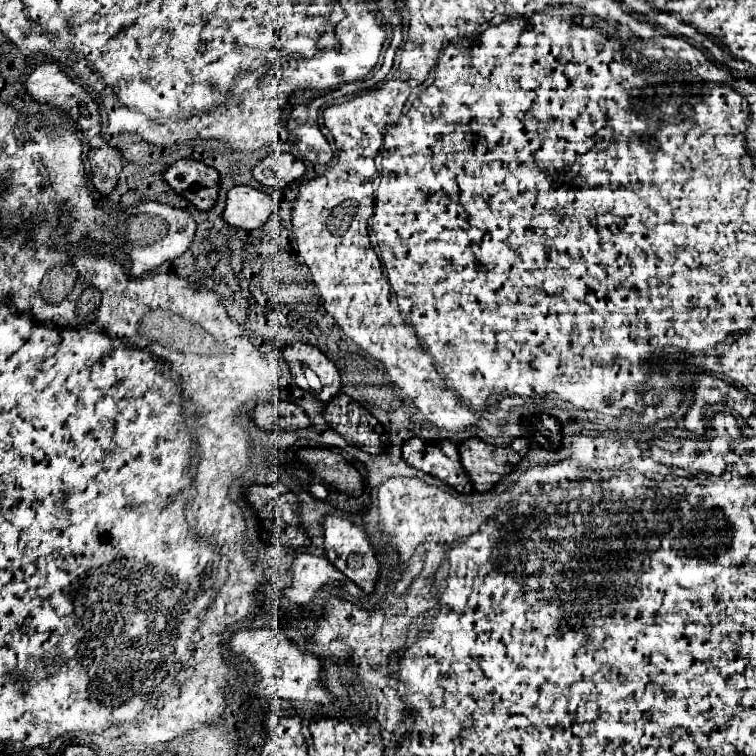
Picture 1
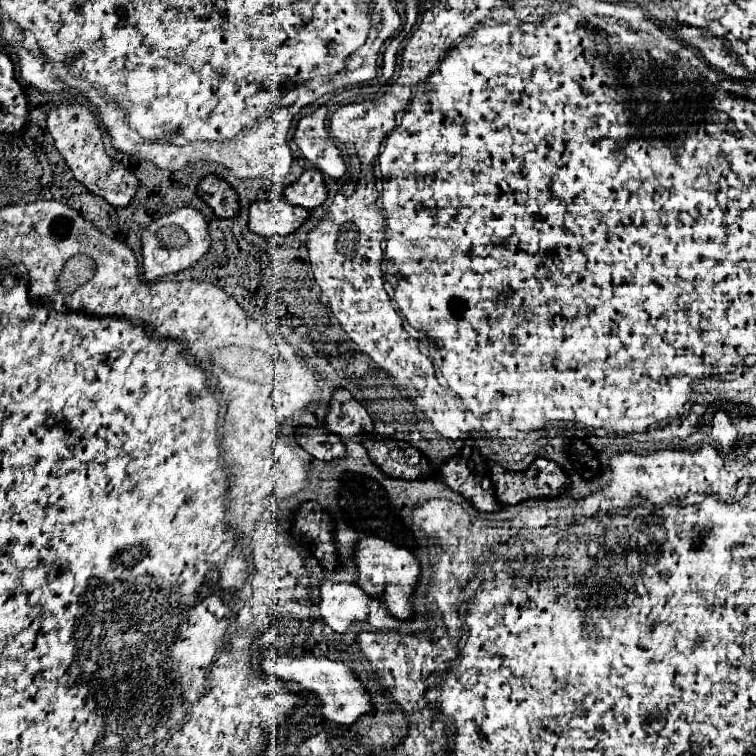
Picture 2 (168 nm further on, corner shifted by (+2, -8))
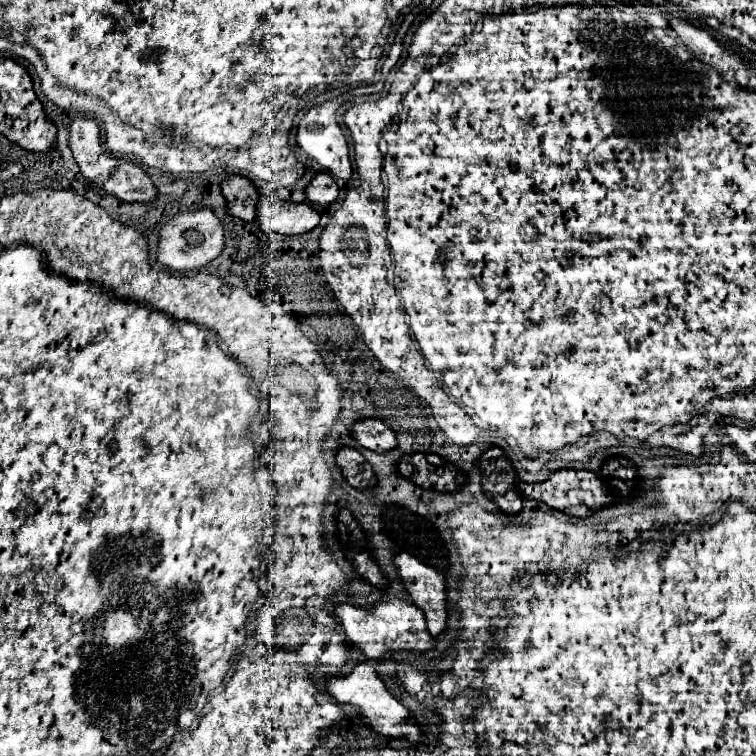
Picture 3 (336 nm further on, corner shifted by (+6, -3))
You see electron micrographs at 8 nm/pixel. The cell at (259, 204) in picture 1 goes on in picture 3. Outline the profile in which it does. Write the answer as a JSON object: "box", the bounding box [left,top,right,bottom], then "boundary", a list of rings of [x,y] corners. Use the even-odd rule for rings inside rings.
{"box":[256,199,320,235],"boundary":[[[264,199],[258,205],[256,221],[264,231],[274,231],[280,235],[298,235],[314,229],[320,221],[320,215],[308,203]]]}

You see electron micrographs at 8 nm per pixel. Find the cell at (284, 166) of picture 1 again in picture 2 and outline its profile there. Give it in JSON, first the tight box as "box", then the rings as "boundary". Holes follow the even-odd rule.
{"box":[284,168,328,210],"boundary":[[[318,168],[306,170],[300,180],[284,190],[286,200],[294,206],[302,206],[306,210],[316,210],[320,208],[326,198],[328,198],[328,188],[326,188],[326,178]]]}

